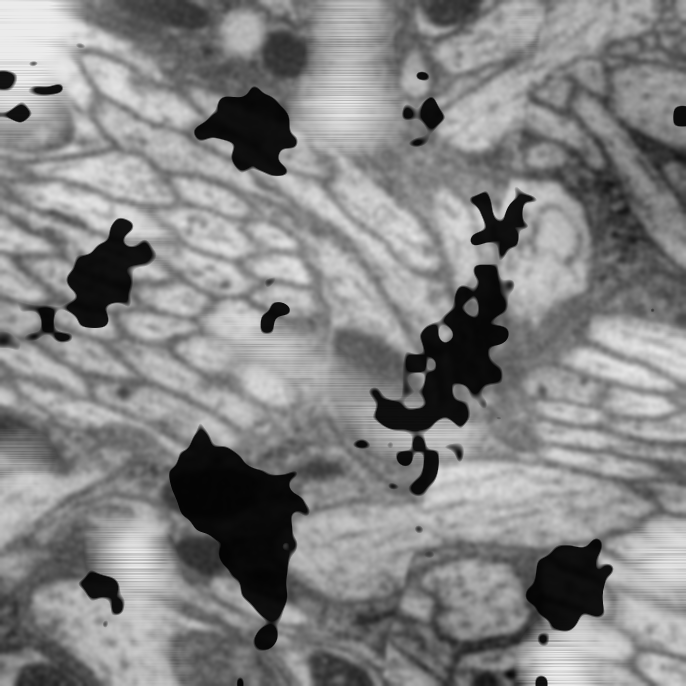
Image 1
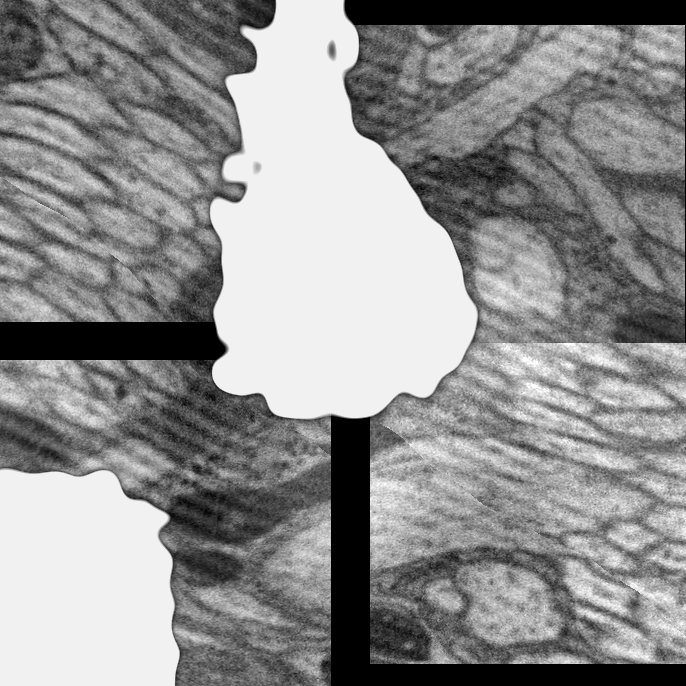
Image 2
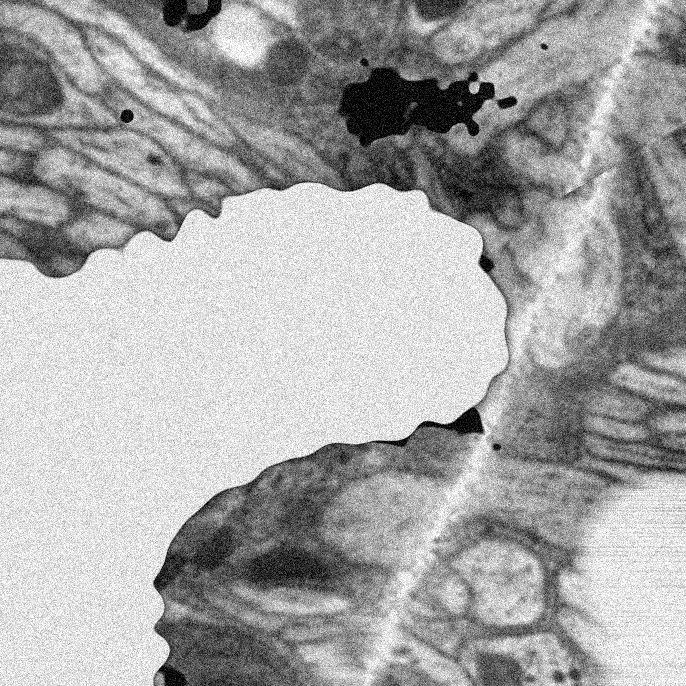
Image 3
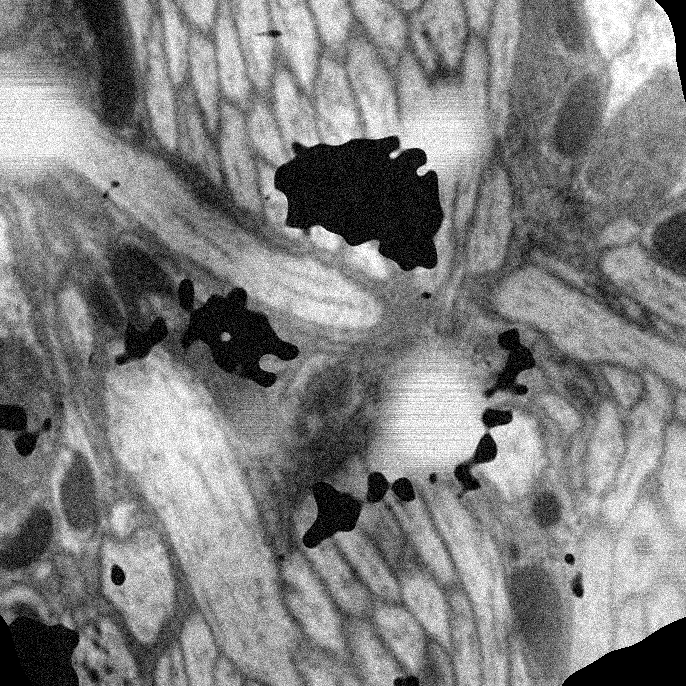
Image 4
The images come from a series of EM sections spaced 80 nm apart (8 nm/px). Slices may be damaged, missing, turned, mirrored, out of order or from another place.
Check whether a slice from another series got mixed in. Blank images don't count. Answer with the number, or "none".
none

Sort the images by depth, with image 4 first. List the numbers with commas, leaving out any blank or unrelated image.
4, 2, 1, 3

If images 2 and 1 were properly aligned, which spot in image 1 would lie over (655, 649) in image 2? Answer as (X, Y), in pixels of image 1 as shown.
(612, 638)

